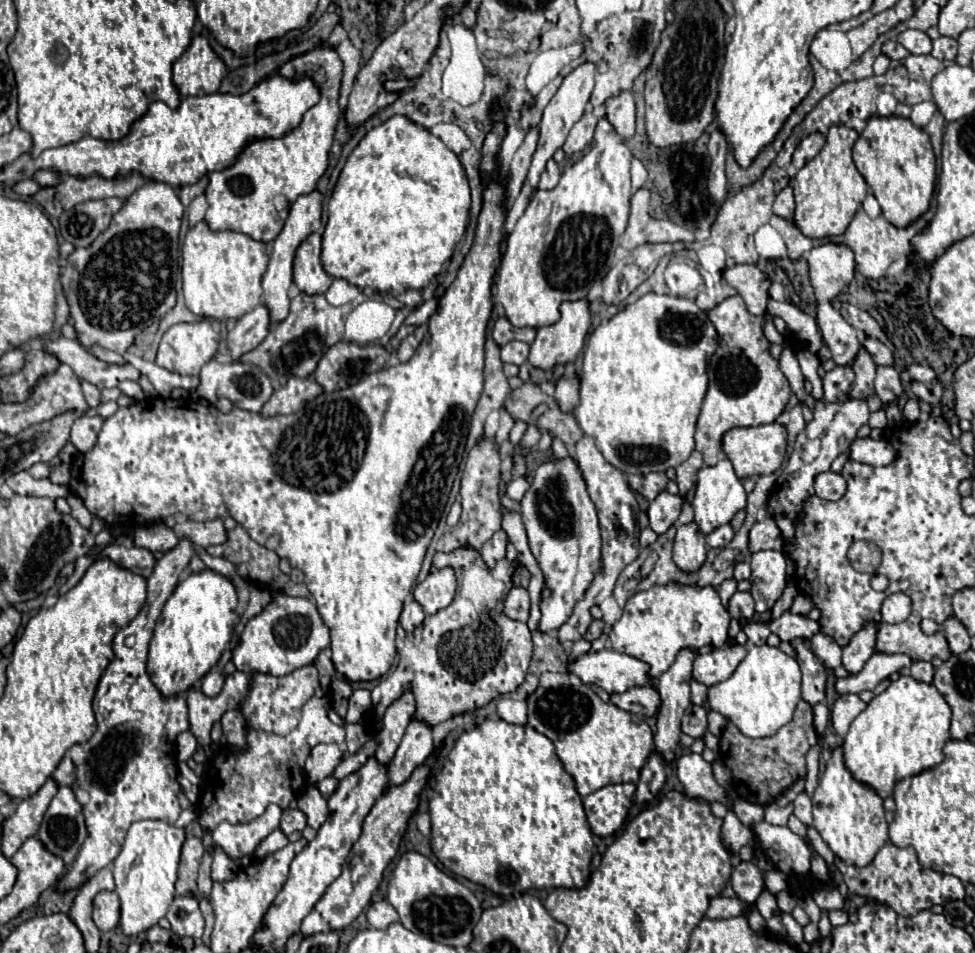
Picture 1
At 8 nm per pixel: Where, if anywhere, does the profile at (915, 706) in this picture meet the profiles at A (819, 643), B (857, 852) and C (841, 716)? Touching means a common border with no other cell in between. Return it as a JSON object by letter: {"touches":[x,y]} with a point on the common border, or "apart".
{"A":"apart","B":{"touches":[856,779]},"C":{"touches":[855,717]}}

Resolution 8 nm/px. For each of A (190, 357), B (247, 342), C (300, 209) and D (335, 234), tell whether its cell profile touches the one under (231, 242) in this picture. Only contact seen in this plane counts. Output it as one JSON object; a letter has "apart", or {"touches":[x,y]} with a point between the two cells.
{"A":{"touches":[206,317]},"B":{"touches":[243,314]},"C":{"touches":[265,272]},"D":"apart"}

